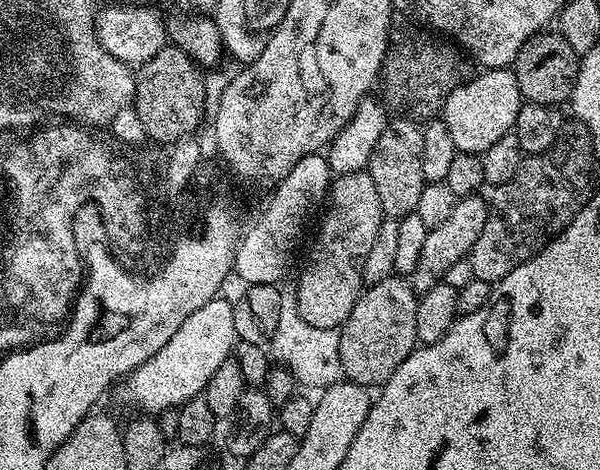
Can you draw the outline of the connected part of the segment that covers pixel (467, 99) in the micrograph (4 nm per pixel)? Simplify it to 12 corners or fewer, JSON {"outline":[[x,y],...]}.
{"outline":[[485,69],[446,96],[461,154],[513,133],[522,105],[511,69]]}

